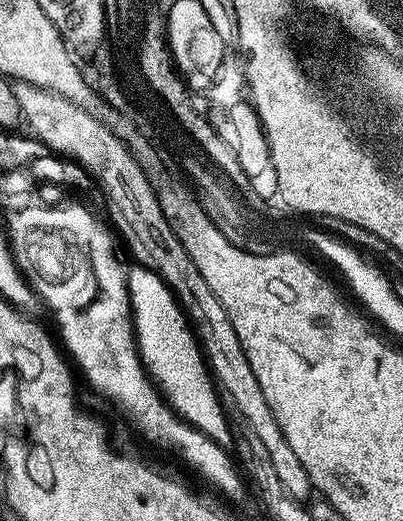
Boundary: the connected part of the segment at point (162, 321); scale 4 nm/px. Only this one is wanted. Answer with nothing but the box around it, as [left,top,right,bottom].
[125,264,235,448]

